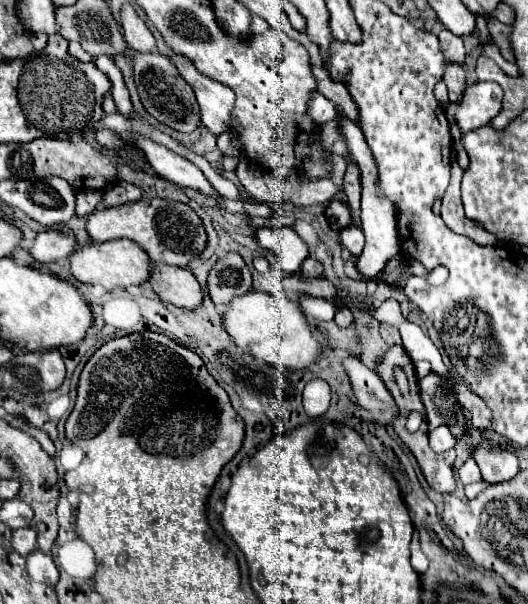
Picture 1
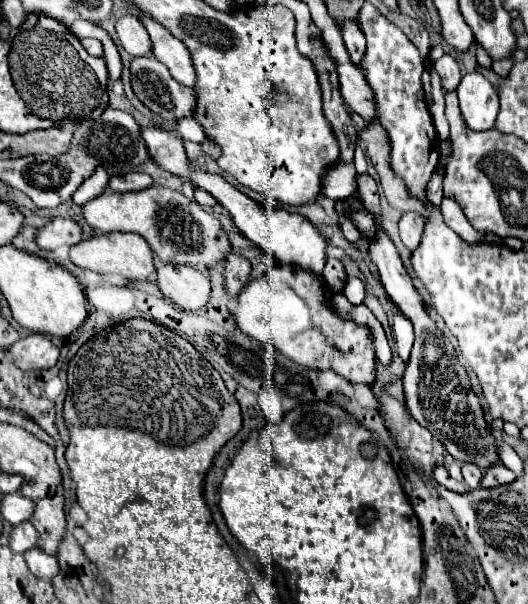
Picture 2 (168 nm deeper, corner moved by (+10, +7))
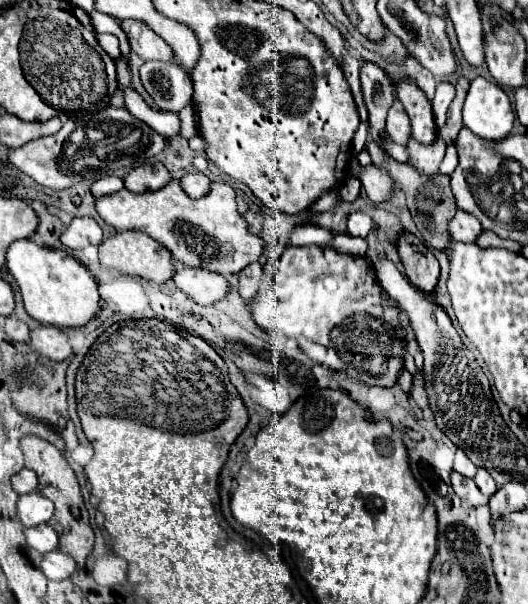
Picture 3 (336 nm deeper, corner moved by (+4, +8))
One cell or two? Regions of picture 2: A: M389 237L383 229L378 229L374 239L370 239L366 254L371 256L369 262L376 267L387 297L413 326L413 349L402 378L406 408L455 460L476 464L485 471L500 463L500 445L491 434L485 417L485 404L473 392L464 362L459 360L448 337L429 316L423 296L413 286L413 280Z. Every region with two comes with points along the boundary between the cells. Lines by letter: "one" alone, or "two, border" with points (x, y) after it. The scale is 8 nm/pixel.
A: one

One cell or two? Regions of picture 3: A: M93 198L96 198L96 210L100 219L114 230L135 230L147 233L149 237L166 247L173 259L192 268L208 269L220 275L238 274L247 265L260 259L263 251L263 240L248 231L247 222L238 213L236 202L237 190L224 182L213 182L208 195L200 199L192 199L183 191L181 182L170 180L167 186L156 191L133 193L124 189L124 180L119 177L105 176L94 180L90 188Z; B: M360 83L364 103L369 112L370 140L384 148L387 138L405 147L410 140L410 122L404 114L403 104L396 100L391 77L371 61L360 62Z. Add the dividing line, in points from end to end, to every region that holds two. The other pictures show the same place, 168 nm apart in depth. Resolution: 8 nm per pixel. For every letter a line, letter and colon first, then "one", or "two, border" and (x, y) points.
A: two, border (123, 188), (114, 193), (96, 198)
B: two, border (395, 99), (387, 107), (383, 122), (387, 137)

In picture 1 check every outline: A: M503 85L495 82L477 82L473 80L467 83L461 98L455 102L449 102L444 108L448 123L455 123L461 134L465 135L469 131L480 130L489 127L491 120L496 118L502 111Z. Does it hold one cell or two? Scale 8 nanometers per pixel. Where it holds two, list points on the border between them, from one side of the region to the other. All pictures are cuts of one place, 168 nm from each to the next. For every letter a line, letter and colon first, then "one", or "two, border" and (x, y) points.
A: one

